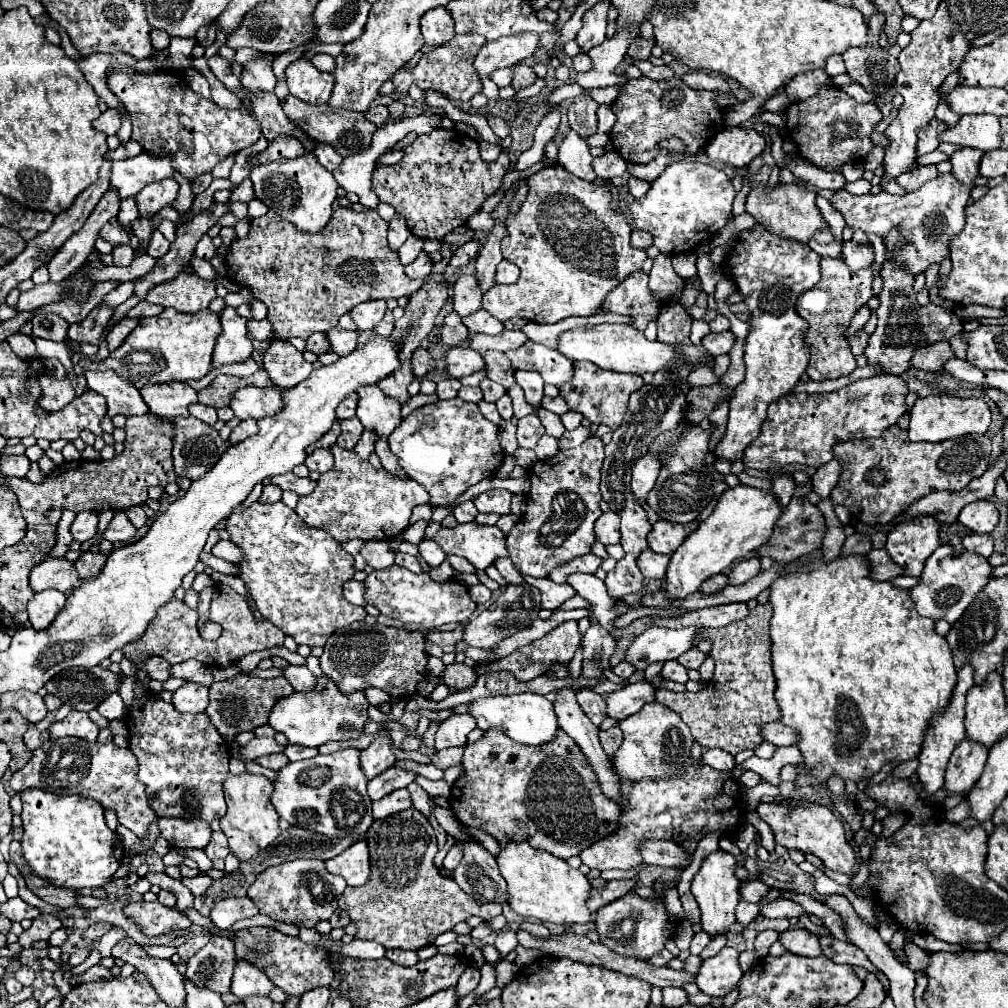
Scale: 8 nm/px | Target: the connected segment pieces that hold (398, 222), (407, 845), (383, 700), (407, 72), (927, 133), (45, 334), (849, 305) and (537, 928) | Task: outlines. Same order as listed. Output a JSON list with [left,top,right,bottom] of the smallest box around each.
[[387,212,411,250],[339,808,501,950],[365,688,391,706],[391,68,413,92],[917,118,947,158],[33,314,69,342],[797,258,873,382],[519,922,551,938]]

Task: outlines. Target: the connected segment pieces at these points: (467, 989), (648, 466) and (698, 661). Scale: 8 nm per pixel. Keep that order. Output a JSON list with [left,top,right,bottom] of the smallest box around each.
[[457,965,480,998],[631,452,661,506],[679,648,709,670]]

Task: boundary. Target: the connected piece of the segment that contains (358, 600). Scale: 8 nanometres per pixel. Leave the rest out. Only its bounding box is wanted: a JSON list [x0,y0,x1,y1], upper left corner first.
[343,580,365,606]

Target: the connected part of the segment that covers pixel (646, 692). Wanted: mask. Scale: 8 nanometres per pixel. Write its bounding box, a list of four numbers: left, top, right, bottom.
[607,682,655,720]

